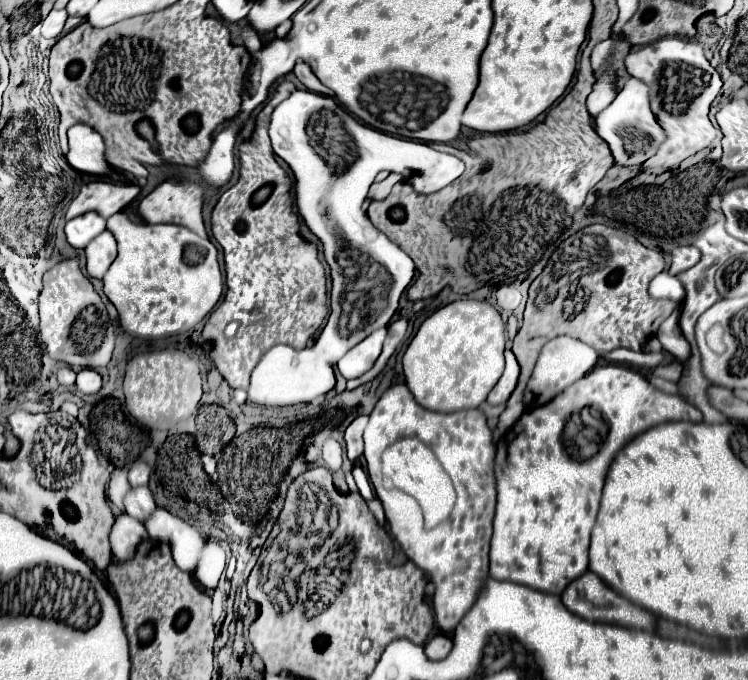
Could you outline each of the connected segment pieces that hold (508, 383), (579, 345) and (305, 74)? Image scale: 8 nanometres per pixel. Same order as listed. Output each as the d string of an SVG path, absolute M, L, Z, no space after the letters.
M510 346L506 348L506 368L504 368L504 374L500 376L500 380L496 382L496 386L492 388L492 392L488 394L488 402L490 404L502 404L510 398L510 394L514 392L516 388L516 382L518 382L518 376L520 376L520 366L510 350Z
M570 336L552 338L550 342L544 344L544 348L542 348L542 352L538 356L534 374L532 374L532 378L530 378L528 386L526 386L532 392L532 398L530 398L528 404L532 404L532 402L540 404L540 402L552 400L562 390L566 390L570 384L580 380L586 372L590 372L596 362L598 362L598 354L588 344L584 344L584 342L576 340L576 338L570 338Z
M298 62L298 64L294 66L294 74L296 74L296 78L298 78L308 90L318 92L318 94L326 94L326 96L334 96L334 92L332 92L330 88L326 88L326 86L312 74L312 70L310 70L308 64Z

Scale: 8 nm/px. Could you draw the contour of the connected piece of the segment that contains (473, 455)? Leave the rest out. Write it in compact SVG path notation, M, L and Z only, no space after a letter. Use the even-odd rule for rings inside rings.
M406 384L390 386L370 414L370 422L364 430L366 442L366 462L368 478L374 486L376 496L380 498L390 532L398 540L404 554L426 572L428 580L434 584L432 608L438 626L452 634L460 624L462 616L474 606L474 600L480 594L480 588L488 580L488 550L492 538L492 518L496 508L496 480L494 480L494 444L492 432L486 424L486 418L480 410L458 410L450 414L432 412L416 404ZM414 436L422 440L438 456L438 462L452 478L454 490L458 494L450 518L440 522L432 530L424 530L422 510L416 506L416 500L408 498L402 490L384 488L382 474L382 456L384 450L394 444L394 440Z

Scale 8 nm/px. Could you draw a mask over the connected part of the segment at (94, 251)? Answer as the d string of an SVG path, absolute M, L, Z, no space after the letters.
M104 230L84 248L84 252L88 258L88 264L86 264L88 274L92 278L102 278L116 258L116 240L108 230Z

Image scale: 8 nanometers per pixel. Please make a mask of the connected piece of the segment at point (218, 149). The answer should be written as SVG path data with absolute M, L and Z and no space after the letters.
M230 126L222 130L216 136L208 156L198 164L198 172L208 186L220 188L232 178L236 136L238 136L238 126Z

